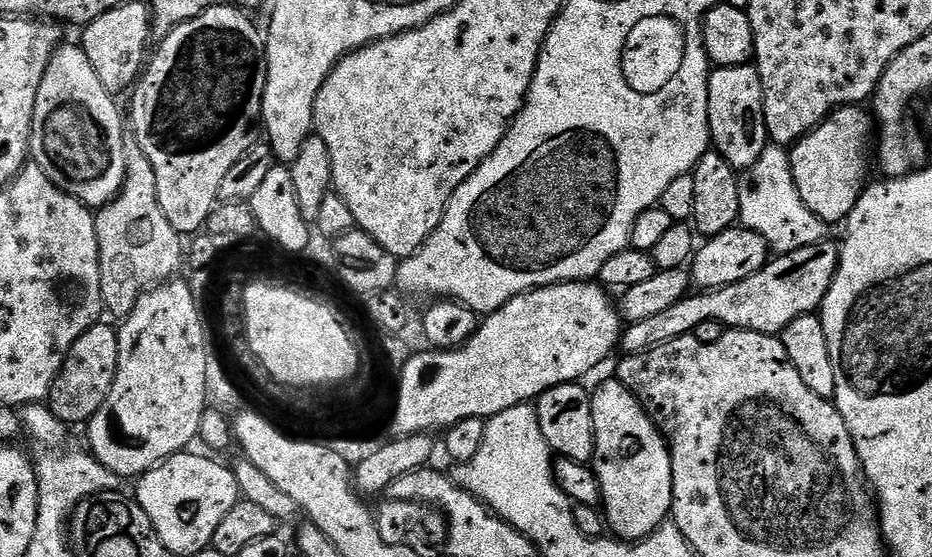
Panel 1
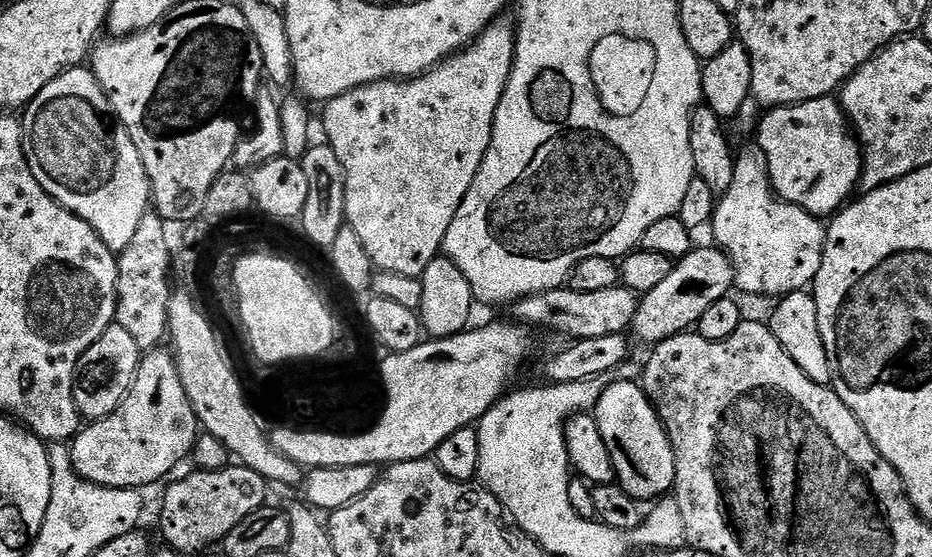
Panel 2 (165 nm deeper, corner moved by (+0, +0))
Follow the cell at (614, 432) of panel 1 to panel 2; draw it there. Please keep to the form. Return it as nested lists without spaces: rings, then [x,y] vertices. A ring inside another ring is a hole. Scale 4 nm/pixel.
[[[616,380],[609,383],[600,395],[594,415],[598,430],[602,430],[606,450],[610,450],[616,483],[620,488],[626,490],[631,500],[641,502],[655,502],[667,497],[676,486],[676,459],[668,432],[643,387],[635,381]]]

